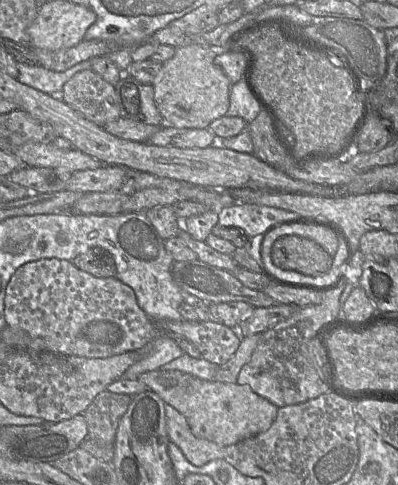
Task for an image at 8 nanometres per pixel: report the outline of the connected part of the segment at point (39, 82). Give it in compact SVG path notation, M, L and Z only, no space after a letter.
M86 60L64 72L55 72L40 66L31 66L20 62L16 62L16 68L18 70L16 79L20 83L48 94L53 98L61 99L64 84L76 73L91 69L91 63L90 60Z

